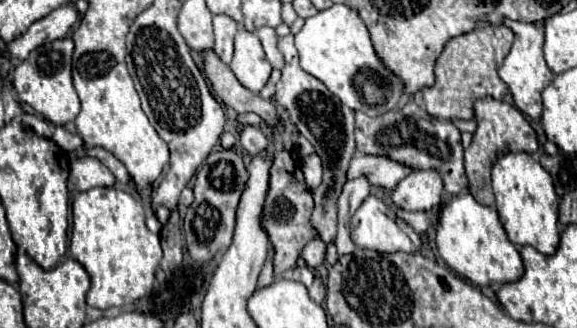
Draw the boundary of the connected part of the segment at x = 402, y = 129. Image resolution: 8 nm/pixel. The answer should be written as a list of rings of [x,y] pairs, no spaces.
[[[416,100],[376,118],[356,112],[356,152],[386,156],[414,170],[436,170],[442,176],[444,192],[452,196],[462,194],[468,186],[462,166],[464,148],[460,142],[460,130],[448,120],[432,118]]]

